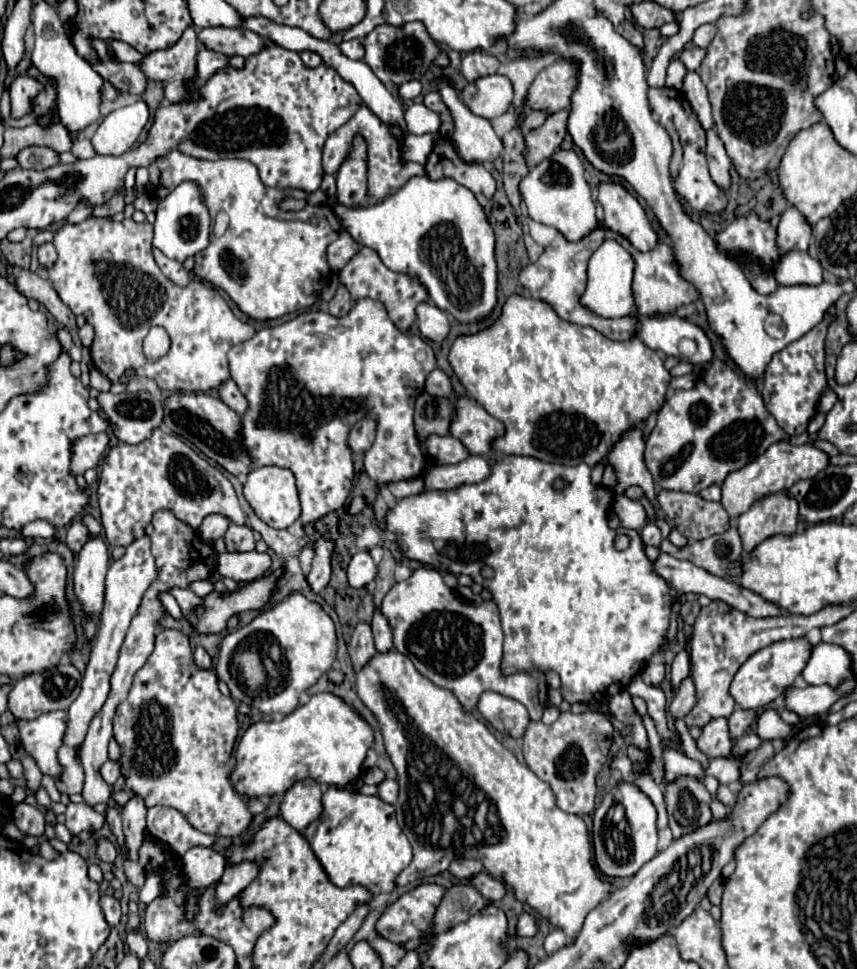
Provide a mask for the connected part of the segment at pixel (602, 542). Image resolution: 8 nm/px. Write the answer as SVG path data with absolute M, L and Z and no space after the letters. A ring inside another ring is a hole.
M503 456L503 460L495 462L491 466L491 474L489 478L485 478L479 484L461 484L455 490L435 490L435 492L423 492L417 496L409 496L397 502L397 506L393 510L387 512L385 524L387 530L397 538L397 544L403 552L403 556L417 560L421 564L429 564L435 566L441 572L451 572L455 576L459 574L467 574L473 578L473 582L481 584L485 590L491 592L493 602L497 604L499 612L501 612L501 622L503 622L503 632L505 632L505 644L503 644L503 662L501 662L501 672L503 676L511 676L517 672L533 672L541 670L553 670L559 674L561 678L561 694L569 704L581 702L581 704L605 704L613 692L617 692L619 688L625 690L631 682L631 678L635 674L639 674L639 670L653 658L653 654L657 654L661 650L661 646L665 644L665 634L669 628L669 588L667 582L655 574L653 570L653 562L647 558L645 548L643 548L643 540L639 536L637 530L628 530L623 528L621 530L614 530L609 528L609 508L613 502L613 492L610 489L603 488L601 485L595 485L591 482L591 468L587 464L579 464L579 466L561 466L561 464L547 464L535 458L525 458L525 456ZM557 478L565 480L565 488L563 490L555 490L553 482ZM617 534L625 534L631 538L631 544L627 550L619 552L613 546L613 538ZM433 540L443 540L441 544L441 552L433 546ZM483 566L491 566L495 570L495 576L491 580L485 580L481 576L481 568Z

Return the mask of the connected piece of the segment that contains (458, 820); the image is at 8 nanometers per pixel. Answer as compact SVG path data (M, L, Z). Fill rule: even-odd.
M395 650L375 654L357 674L357 694L377 718L385 750L397 770L397 822L413 848L413 860L397 876L397 886L445 872L455 856L473 858L479 860L493 878L503 880L519 902L531 906L549 920L551 926L561 928L569 940L575 940L585 916L611 894L611 884L601 880L593 868L585 822L575 814L559 810L551 786L531 772L529 766L519 764L483 722L477 722L473 714L463 712L453 692L447 692L421 676L407 656Z

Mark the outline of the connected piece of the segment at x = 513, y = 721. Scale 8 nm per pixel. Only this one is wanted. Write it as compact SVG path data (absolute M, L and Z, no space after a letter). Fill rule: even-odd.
M483 692L477 704L481 716L499 732L509 734L511 738L519 740L523 738L527 726L529 726L529 714L527 708L511 698L505 698L497 692Z

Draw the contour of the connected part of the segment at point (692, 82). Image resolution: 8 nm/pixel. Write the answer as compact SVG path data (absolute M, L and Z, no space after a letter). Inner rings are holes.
M687 72L683 78L683 94L689 100L693 112L697 114L701 126L713 128L713 120L711 120L711 104L707 98L707 88L701 82L701 78L697 76L697 72Z

